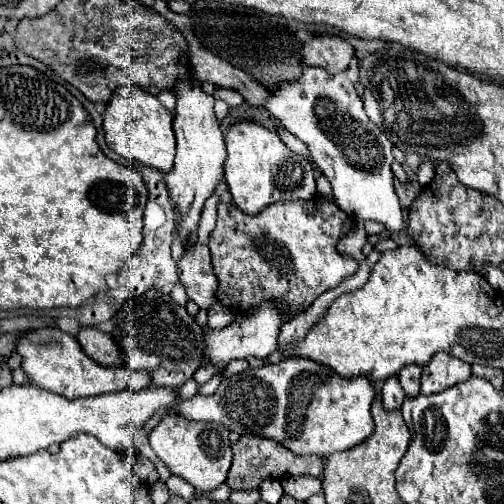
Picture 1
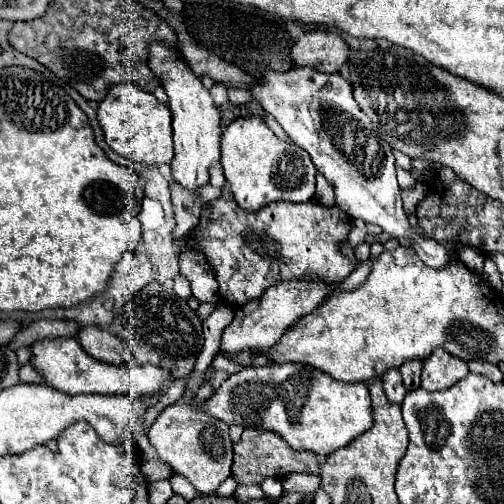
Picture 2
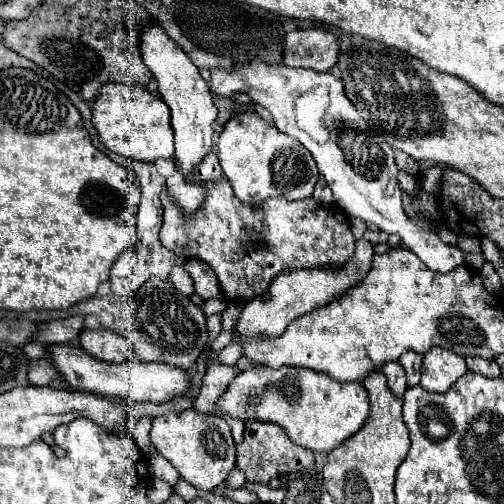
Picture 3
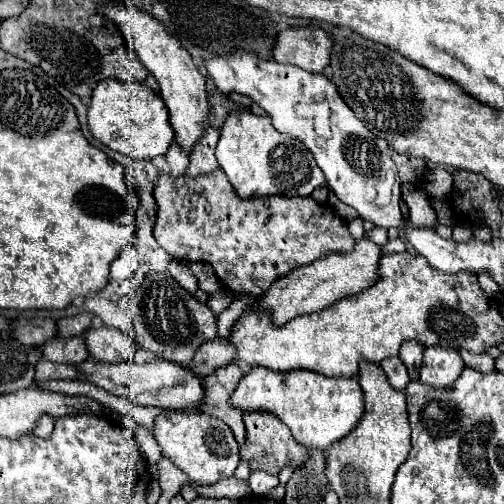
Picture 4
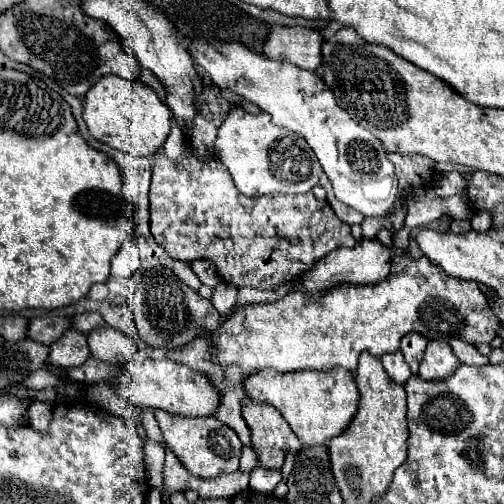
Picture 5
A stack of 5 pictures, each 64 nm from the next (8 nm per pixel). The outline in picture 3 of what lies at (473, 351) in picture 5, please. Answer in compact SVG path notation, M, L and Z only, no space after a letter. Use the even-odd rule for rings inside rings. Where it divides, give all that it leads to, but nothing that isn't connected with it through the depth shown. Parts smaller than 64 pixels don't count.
M466 358L466 364L468 364L468 370L476 372L476 374L482 374L482 376L488 376L488 378L498 378L500 376L500 368L494 360L484 360L484 358Z

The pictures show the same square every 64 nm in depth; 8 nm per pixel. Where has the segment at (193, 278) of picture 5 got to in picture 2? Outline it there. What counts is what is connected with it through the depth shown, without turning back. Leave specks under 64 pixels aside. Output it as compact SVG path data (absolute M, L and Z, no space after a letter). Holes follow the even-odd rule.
M176 276L174 278L174 292L182 300L188 300L190 298L190 288L188 288L188 282L184 280L184 276Z

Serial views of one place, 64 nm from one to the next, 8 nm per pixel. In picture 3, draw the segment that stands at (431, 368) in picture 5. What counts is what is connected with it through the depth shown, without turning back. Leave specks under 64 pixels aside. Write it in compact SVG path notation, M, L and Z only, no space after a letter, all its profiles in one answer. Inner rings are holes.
M436 346L424 354L420 386L428 392L444 392L466 372L468 368L464 358Z

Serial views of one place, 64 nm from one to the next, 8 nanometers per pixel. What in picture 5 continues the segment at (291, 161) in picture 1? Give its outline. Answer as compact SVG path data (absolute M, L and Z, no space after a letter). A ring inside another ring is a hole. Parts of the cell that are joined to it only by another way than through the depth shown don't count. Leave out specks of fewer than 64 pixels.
M234 108L218 128L214 154L228 168L238 192L244 196L264 196L272 192L304 194L314 186L322 186L328 192L328 200L332 202L332 206L336 202L330 180L324 176L324 170L320 168L306 140L296 136L294 132L276 128L266 112L254 116L244 112L242 108Z

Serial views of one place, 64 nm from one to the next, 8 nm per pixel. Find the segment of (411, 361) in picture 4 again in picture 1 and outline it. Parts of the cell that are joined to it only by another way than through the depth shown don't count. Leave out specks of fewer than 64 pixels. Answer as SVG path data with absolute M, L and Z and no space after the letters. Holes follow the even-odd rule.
M408 366L402 368L402 372L398 374L398 380L406 392L408 398L414 398L416 394L420 394L420 366Z

